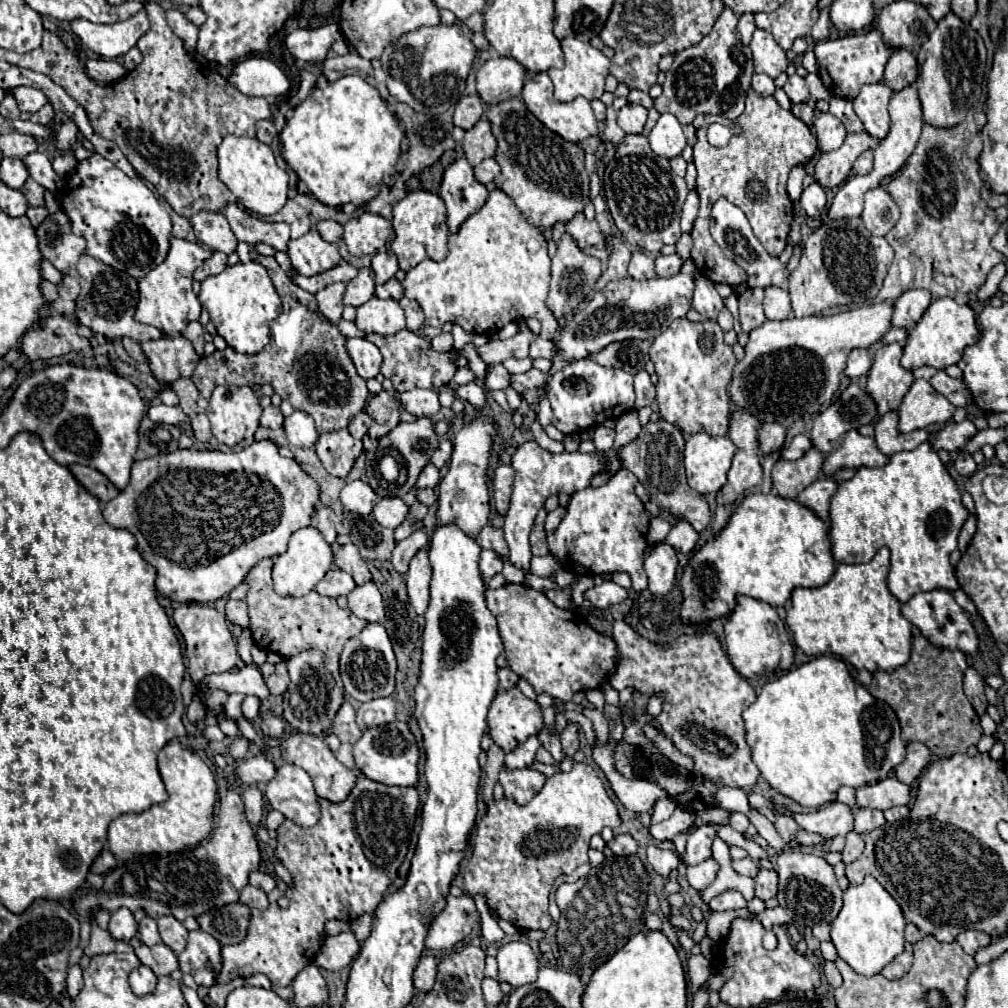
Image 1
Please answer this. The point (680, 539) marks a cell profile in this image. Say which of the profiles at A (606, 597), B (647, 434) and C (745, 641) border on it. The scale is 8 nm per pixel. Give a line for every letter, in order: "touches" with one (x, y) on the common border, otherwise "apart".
A: apart
B: touches (688, 522)
C: apart

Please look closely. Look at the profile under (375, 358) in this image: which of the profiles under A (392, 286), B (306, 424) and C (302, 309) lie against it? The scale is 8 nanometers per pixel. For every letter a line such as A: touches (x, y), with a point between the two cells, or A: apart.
A: apart
B: apart
C: touches (352, 361)

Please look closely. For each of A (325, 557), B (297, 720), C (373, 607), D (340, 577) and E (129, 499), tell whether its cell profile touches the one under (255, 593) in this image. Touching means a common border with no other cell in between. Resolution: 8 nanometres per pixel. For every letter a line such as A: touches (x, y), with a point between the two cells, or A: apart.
A: touches (281, 594)
B: touches (325, 662)
C: touches (356, 615)
D: touches (324, 595)
E: touches (256, 563)

